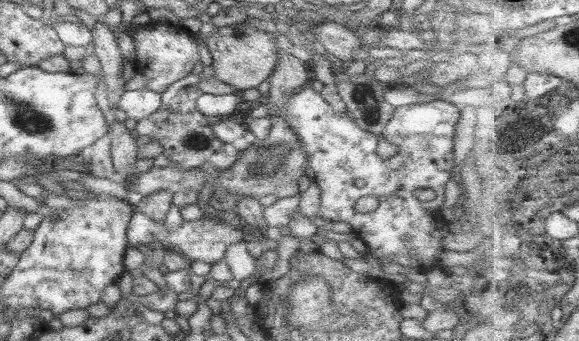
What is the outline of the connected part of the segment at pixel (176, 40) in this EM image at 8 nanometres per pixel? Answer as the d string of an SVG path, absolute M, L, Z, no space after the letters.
M142 25L131 33L134 45L134 67L138 75L144 77L144 89L162 93L171 83L186 77L194 69L199 59L196 37L180 25Z

